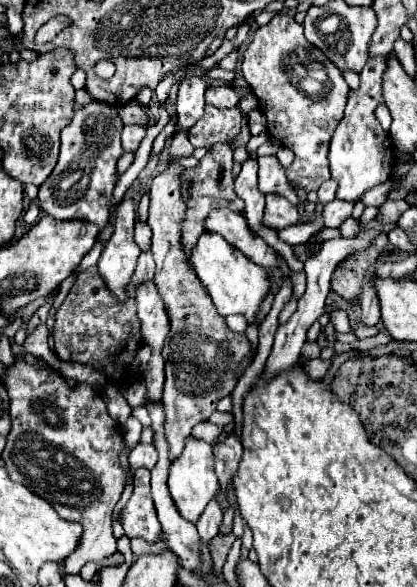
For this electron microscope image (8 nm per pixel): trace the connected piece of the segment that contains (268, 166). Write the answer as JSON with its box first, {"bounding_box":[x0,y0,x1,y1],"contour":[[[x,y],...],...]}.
{"bounding_box":[257,157,299,205],"contour":[[[257,157],[259,161],[259,189],[261,193],[275,193],[289,199],[293,205],[299,205],[299,197],[285,177],[285,169],[277,157]]]}

